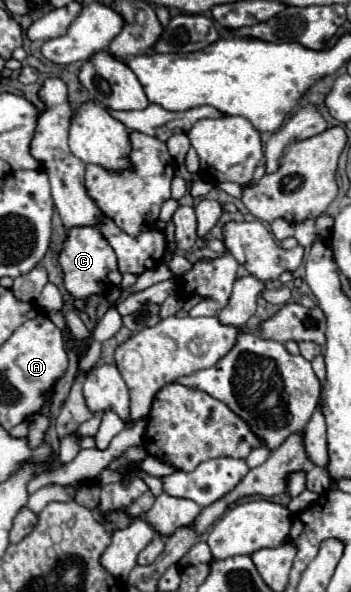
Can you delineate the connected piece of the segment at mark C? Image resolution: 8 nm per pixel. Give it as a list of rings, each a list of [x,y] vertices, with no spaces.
[[[75,226],[73,230],[67,232],[67,238],[59,252],[59,264],[63,270],[65,288],[73,300],[73,308],[81,312],[85,310],[87,298],[109,292],[111,282],[107,274],[117,270],[117,256],[113,254],[113,248],[109,246],[109,242],[101,238],[101,230],[97,230],[97,226]]]

